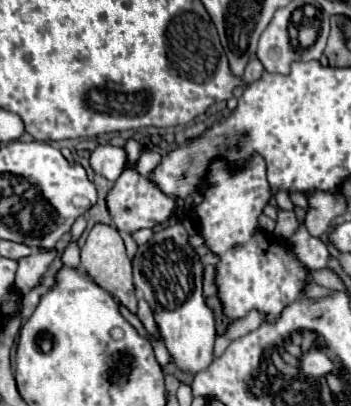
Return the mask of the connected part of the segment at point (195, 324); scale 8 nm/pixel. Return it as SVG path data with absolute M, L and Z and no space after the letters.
M181 223L153 233L151 241L141 245L133 257L133 283L153 309L163 343L173 355L175 365L189 373L209 367L213 361L215 313L203 297L203 263Z

